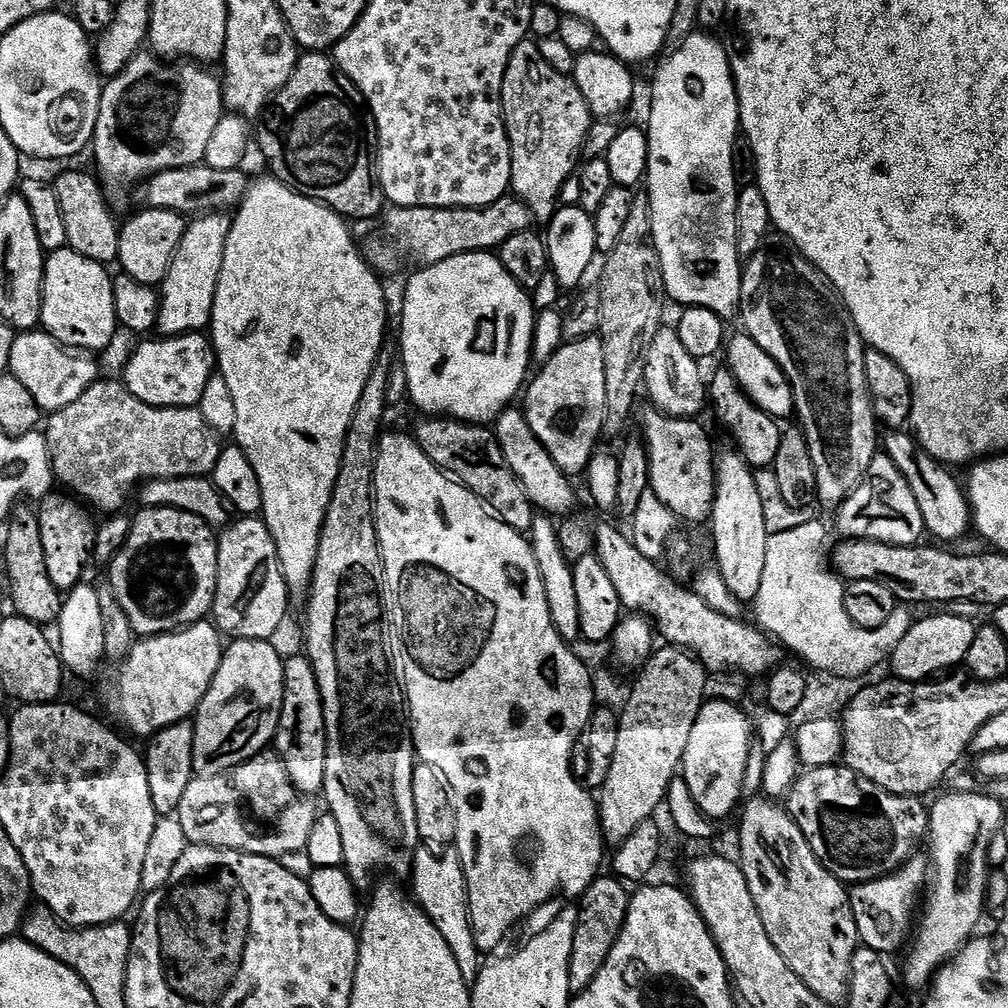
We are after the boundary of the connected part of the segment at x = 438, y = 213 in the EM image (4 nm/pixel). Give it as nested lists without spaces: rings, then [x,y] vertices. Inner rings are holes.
[[[511,194],[503,196],[501,200],[485,208],[398,208],[392,206],[383,213],[383,220],[384,228],[389,232],[387,235],[405,253],[408,251],[420,266],[437,264],[446,258],[454,258],[458,254],[467,252],[487,252],[499,249],[500,245],[506,242],[506,238],[527,232],[534,224],[534,217],[529,208]]]

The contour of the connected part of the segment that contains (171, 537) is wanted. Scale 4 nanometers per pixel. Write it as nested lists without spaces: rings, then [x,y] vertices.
[[[144,508],[140,513],[135,513],[126,546],[122,546],[107,565],[106,582],[114,590],[114,598],[118,598],[118,606],[126,610],[126,618],[130,618],[130,626],[136,631],[137,637],[178,632],[211,613],[218,582],[216,541],[212,525],[202,522],[202,518],[194,514],[173,508]]]

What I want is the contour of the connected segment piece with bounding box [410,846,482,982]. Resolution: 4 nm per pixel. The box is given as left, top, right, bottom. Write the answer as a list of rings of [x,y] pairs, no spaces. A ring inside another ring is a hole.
[[[421,846],[416,851],[416,861],[412,863],[410,883],[414,893],[415,903],[420,905],[434,922],[438,934],[446,938],[446,946],[454,954],[454,962],[458,962],[458,970],[462,970],[462,978],[469,982],[475,981],[482,967],[482,953],[474,942],[472,915],[468,909],[468,883],[464,877],[464,867],[460,856],[454,850],[448,850],[445,856],[439,856],[439,851],[428,846]],[[416,891],[416,896],[415,892]]]

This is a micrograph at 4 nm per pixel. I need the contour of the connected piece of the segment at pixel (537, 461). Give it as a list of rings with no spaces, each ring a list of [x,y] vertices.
[[[516,406],[505,408],[494,421],[494,431],[510,470],[514,470],[518,482],[526,490],[532,507],[552,518],[568,514],[563,512],[570,511],[576,504],[576,492],[572,489],[573,481],[564,475],[563,470],[554,462],[554,458],[550,458],[542,442],[538,442],[523,411]]]

